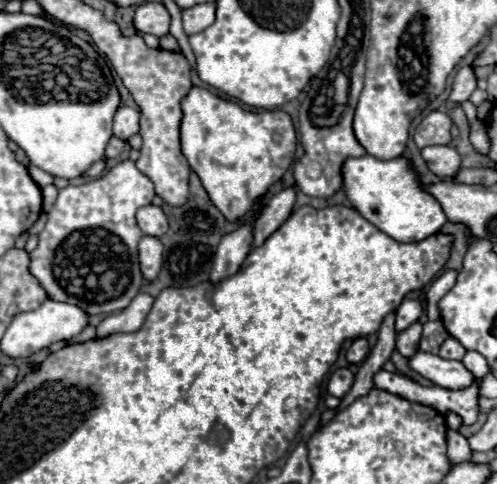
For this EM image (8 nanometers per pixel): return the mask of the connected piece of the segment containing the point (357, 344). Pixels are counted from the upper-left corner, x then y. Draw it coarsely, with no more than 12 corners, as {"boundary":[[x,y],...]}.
{"boundary":[[356,339],[346,351],[348,363],[362,363],[370,351],[366,339]]}

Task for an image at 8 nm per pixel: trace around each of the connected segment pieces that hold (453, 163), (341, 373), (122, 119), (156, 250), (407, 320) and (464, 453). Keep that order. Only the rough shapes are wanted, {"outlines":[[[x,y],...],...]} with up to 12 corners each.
{"outlines":[[[448,145],[422,149],[430,171],[440,179],[454,179],[460,155]],[[350,369],[330,375],[326,389],[342,397],[350,389],[354,375]],[[120,107],[114,135],[128,141],[140,131],[140,113]],[[142,237],[140,271],[154,281],[162,269],[162,243]],[[404,299],[396,311],[396,331],[424,313],[422,299]],[[448,431],[448,459],[458,465],[472,459],[468,439]]]}

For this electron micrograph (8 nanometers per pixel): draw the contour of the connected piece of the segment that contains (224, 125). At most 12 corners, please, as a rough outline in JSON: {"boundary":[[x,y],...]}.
{"boundary":[[202,87],[182,101],[182,153],[242,223],[294,161],[284,111]]}

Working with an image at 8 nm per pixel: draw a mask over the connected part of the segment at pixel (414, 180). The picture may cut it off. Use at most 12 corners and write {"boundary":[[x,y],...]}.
{"boundary":[[350,157],[352,207],[396,241],[446,223],[406,157]]}

